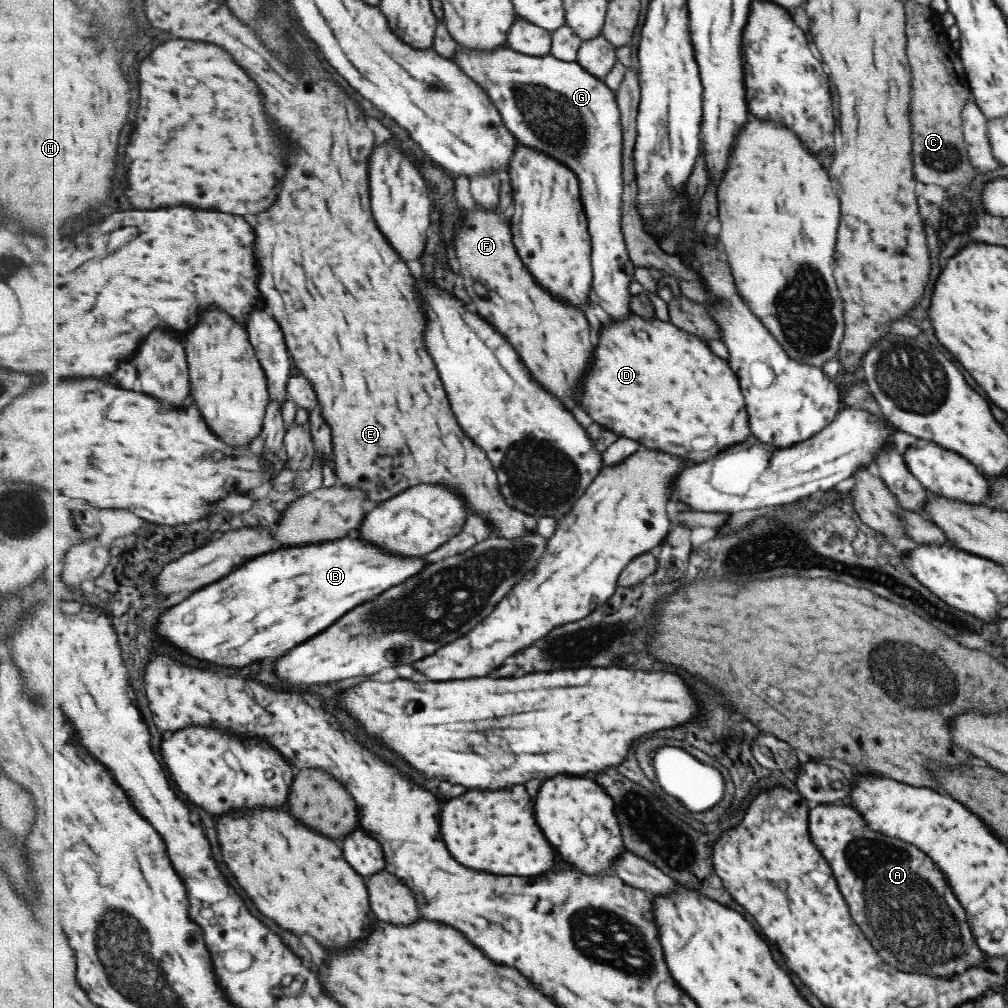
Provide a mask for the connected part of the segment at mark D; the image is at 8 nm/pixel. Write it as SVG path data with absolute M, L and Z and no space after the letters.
M637 314L629 315L626 320L611 319L611 322L601 329L601 337L599 337L597 350L595 350L595 364L591 364L591 372L587 372L587 388L583 388L583 400L579 400L579 408L585 410L592 420L599 422L609 430L615 431L620 437L629 437L641 442L642 446L679 455L683 459L687 459L691 464L706 462L711 458L715 458L715 455L721 451L753 438L746 395L742 392L738 373L731 368L729 361L713 354L707 341L700 336L678 328L670 321L645 320L645 318L641 318Z

